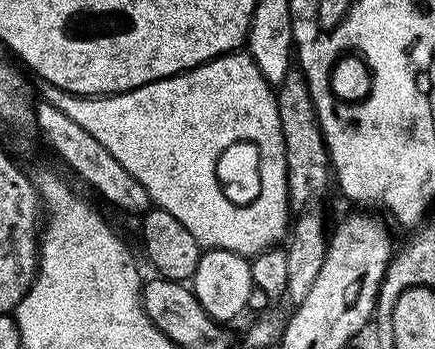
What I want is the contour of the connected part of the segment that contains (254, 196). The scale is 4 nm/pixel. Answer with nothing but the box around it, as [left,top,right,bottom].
[45,53,292,256]

